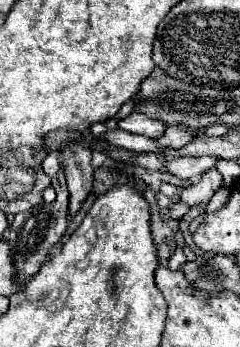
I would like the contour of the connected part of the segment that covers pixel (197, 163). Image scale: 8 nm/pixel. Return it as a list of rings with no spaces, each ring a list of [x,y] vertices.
[[[198,157],[198,159],[174,159],[174,161],[166,161],[164,165],[168,167],[168,171],[180,179],[190,179],[190,177],[200,177],[204,171],[212,169],[220,159],[214,159],[214,157]]]

